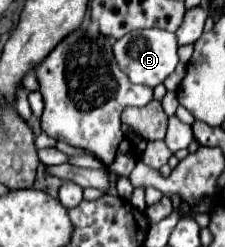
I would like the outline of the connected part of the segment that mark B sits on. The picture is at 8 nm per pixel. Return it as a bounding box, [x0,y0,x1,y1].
[114,28,178,88]

